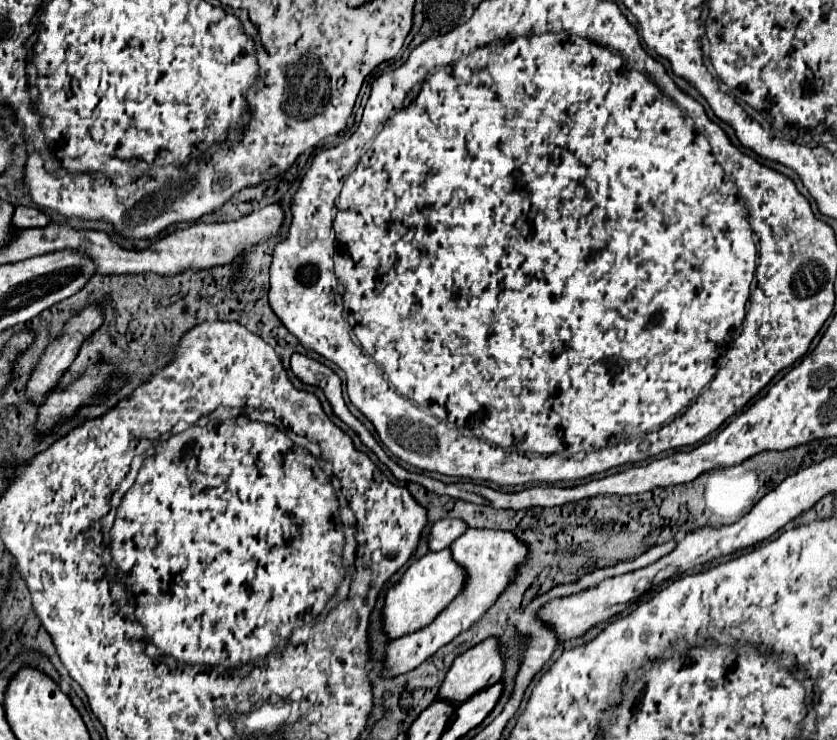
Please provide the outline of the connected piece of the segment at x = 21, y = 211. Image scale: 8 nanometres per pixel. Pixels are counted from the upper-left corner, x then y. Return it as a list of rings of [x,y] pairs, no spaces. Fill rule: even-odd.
[[[17,207],[15,215],[13,215],[13,223],[19,225],[19,229],[45,227],[49,223],[49,217],[35,207]]]

